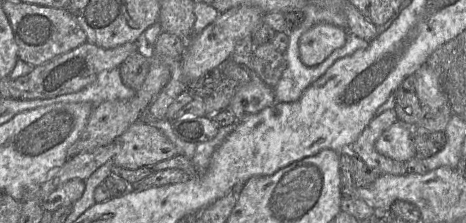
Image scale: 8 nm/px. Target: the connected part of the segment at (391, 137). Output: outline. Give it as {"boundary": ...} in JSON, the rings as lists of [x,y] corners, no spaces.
{"boundary":[[[399,120],[386,129],[375,143],[376,150],[391,159],[407,162],[417,156],[414,129]]]}

